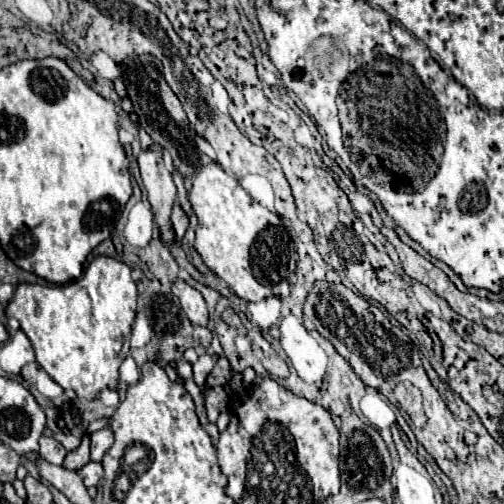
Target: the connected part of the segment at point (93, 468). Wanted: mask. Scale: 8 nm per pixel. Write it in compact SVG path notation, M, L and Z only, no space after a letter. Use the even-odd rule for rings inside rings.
M87 462L81 470L77 470L79 472L79 476L83 478L83 482L85 482L85 486L89 488L89 486L97 486L97 482L101 480L101 476L103 476L103 466L99 464L99 462Z

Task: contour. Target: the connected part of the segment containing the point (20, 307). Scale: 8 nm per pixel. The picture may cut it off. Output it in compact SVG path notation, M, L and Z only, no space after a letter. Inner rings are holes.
M97 256L73 284L19 284L5 314L15 318L31 340L37 364L63 388L93 400L103 388L117 388L119 364L127 356L127 338L137 308L131 268L115 258Z

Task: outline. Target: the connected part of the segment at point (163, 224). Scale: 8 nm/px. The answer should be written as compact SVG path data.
M159 146L143 150L137 160L139 160L141 178L143 178L143 184L147 188L149 202L151 202L151 208L155 214L155 222L157 222L159 232L161 232L161 240L163 240L163 244L169 246L169 244L177 242L175 232L173 232L171 222L169 222L171 206L173 206L175 196L177 196L171 172L167 170L167 166L163 162L163 152Z

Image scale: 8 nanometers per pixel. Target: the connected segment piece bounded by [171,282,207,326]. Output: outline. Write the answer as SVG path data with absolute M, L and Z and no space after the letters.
M175 282L171 290L173 290L175 296L179 298L181 308L185 310L187 318L189 318L193 324L207 326L207 304L205 304L201 292L195 290L195 288L189 286L189 284L183 284L183 286L181 286L179 282Z

